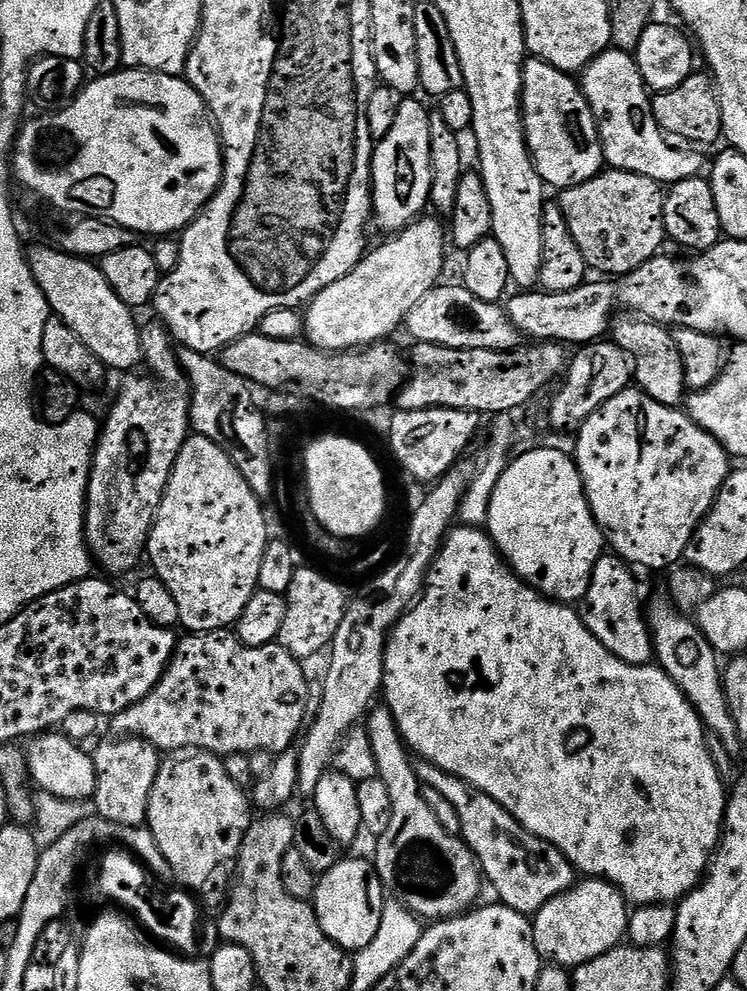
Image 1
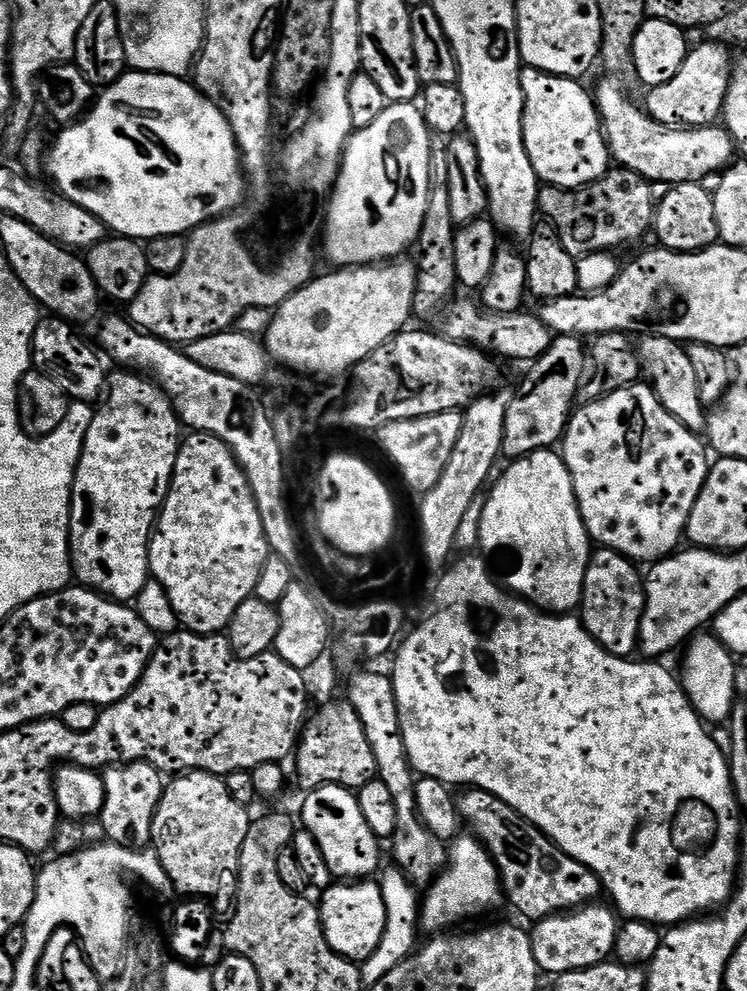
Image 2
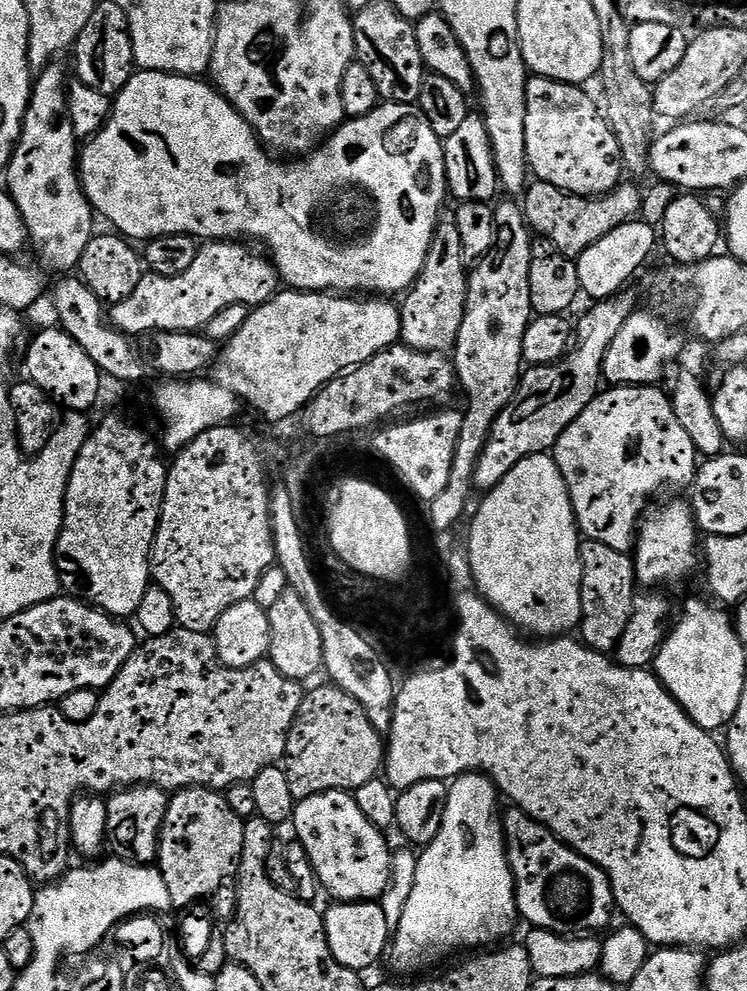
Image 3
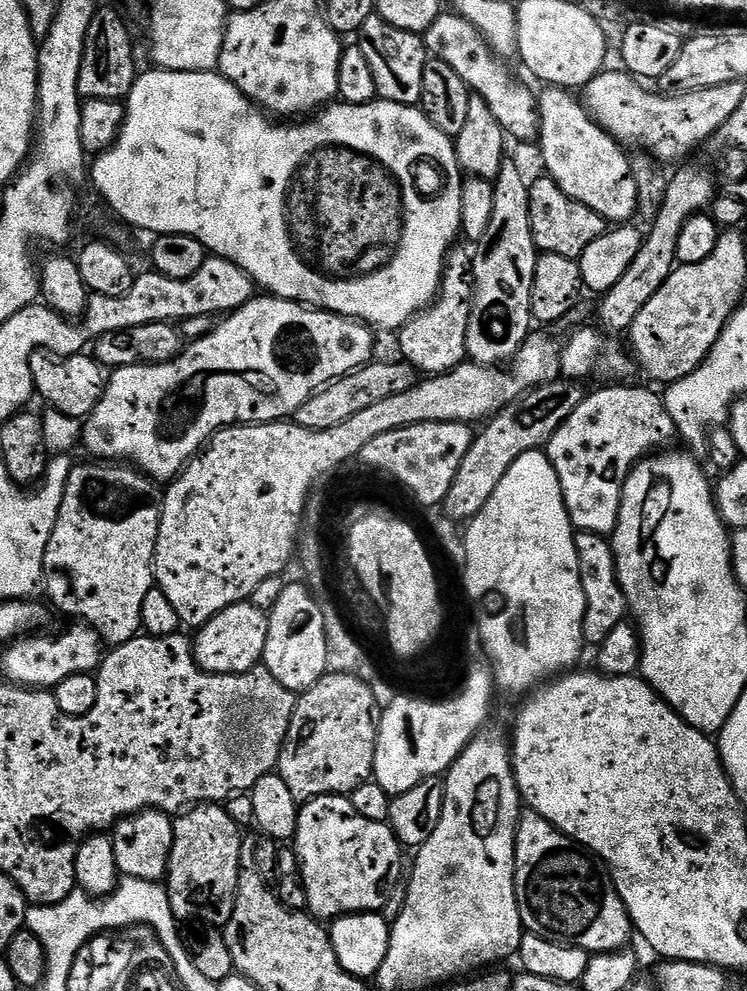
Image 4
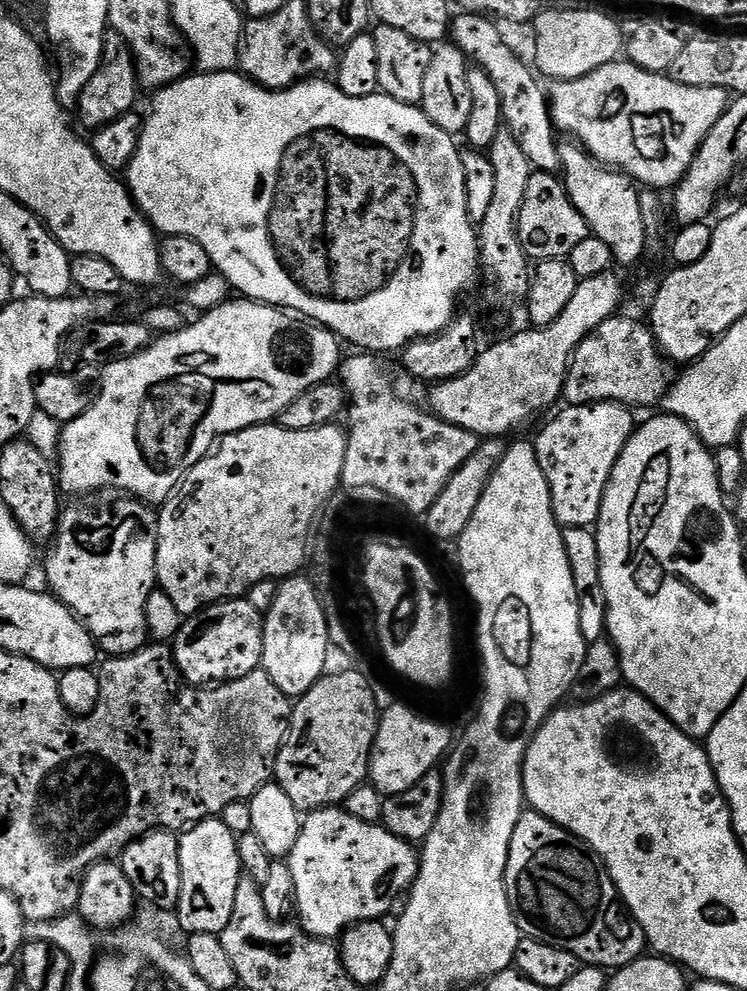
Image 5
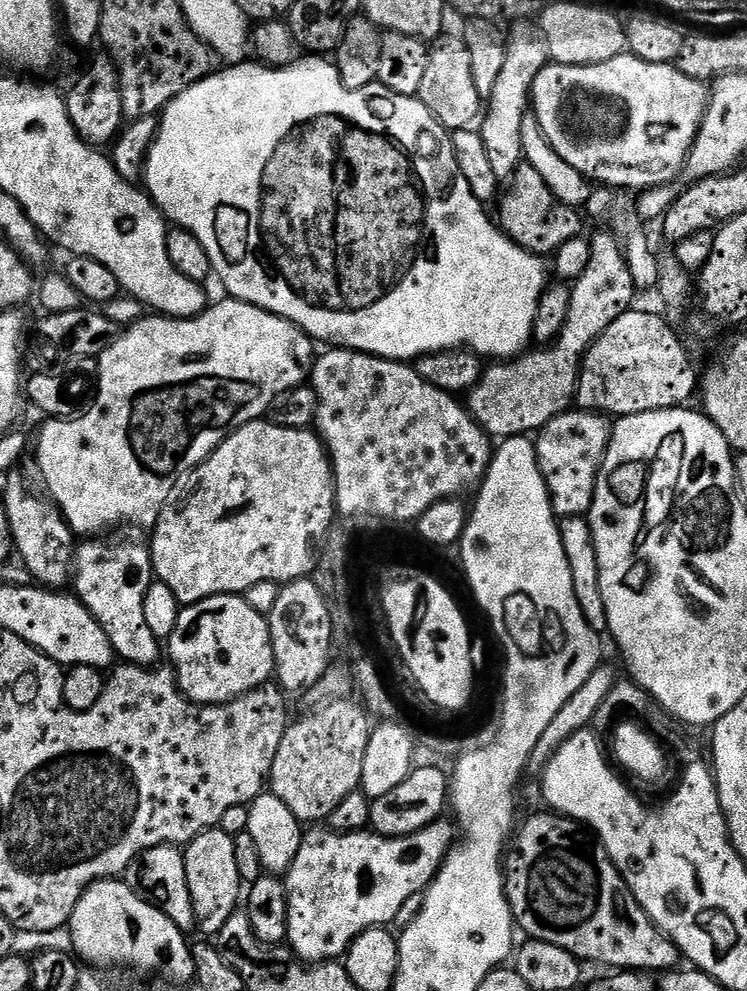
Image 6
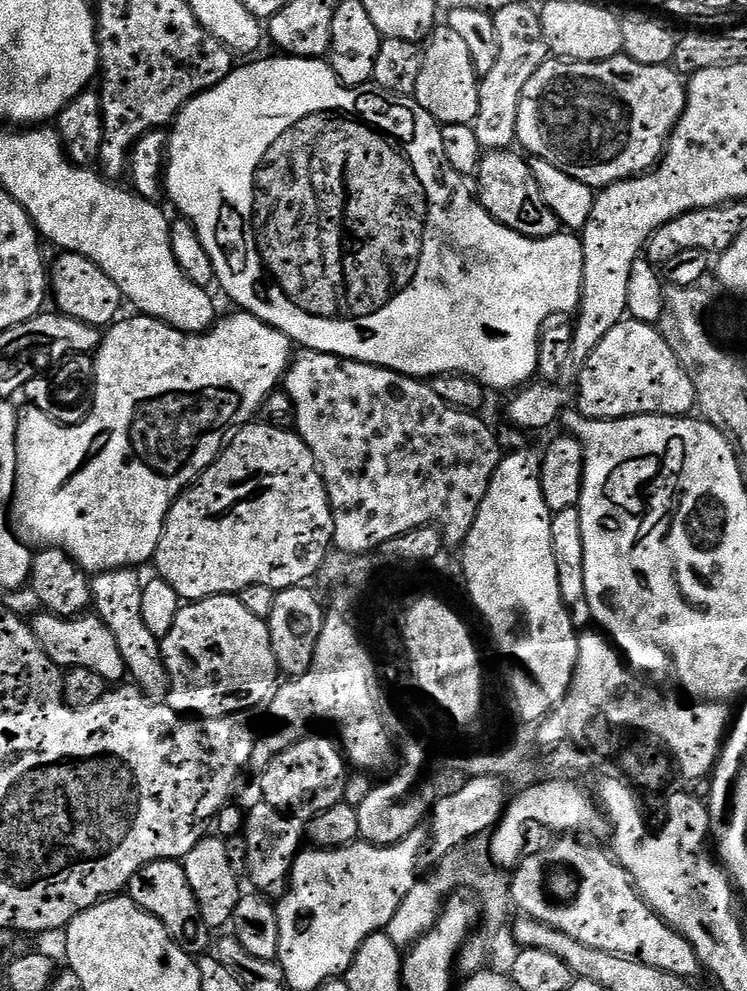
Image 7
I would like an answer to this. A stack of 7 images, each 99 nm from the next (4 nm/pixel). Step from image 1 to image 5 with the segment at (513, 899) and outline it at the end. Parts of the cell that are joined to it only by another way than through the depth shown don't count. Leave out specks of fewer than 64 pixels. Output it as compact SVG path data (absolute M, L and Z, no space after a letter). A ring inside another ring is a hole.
M526 810L518 818L512 839L510 872L514 877L516 921L527 939L570 950L570 954L580 959L581 965L605 970L624 968L645 955L649 947L648 935L618 899L616 884L603 858L585 840L579 840L574 833L558 826L541 812Z

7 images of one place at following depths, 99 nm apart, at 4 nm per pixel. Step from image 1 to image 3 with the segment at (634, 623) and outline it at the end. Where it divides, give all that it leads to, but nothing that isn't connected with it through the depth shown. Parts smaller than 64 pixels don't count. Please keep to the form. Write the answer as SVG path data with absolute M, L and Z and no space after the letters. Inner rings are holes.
M581 539L582 562L582 610L580 611L579 635L583 643L596 652L615 653L626 626L630 626L630 614L638 595L636 565L627 552L613 550L603 542Z

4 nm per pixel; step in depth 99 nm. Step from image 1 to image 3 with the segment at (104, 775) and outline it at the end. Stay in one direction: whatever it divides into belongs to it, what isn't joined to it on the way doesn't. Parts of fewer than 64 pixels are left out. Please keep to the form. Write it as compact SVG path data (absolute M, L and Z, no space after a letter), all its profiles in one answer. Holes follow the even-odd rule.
M138 784L130 788L113 791L107 797L108 821L106 822L106 837L110 848L121 860L131 860L133 864L157 863L160 855L160 831L166 818L169 793L153 784Z

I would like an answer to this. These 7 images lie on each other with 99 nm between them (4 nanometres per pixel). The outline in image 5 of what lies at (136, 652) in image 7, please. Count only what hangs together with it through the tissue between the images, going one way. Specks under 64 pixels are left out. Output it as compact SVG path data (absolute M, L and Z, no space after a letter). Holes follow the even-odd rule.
M94 494L89 498L80 498L77 499L80 501L70 505L67 503L61 509L60 523L57 524L56 535L47 549L47 551L49 550L48 557L44 560L44 576L48 579L49 585L47 584L47 587L50 589L52 595L62 601L84 623L86 630L96 639L97 649L101 653L108 652L107 655L109 657L129 656L138 651L138 649L143 648L150 640L148 627L146 626L146 598L150 598L150 594L157 587L156 543L158 542L158 526L156 523L159 520L159 515L151 505L147 505L132 496L121 496L122 498L102 498L100 496L103 495Z

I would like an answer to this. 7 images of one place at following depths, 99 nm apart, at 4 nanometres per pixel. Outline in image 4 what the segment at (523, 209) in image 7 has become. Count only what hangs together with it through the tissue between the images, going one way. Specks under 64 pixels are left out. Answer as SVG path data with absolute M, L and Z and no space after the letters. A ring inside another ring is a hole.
M541 175L541 180L532 180L530 194L530 230L534 234L534 242L540 252L562 254L562 258L579 260L580 256L594 242L594 238L602 238L609 231L610 224L594 210L582 206L574 198L570 198L559 186L548 177Z

